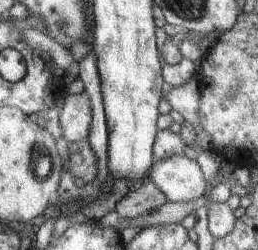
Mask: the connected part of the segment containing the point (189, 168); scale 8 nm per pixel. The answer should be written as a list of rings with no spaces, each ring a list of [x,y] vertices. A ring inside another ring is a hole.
[[[184,154],[154,163],[151,182],[155,183],[169,202],[189,204],[208,193],[199,163]]]

